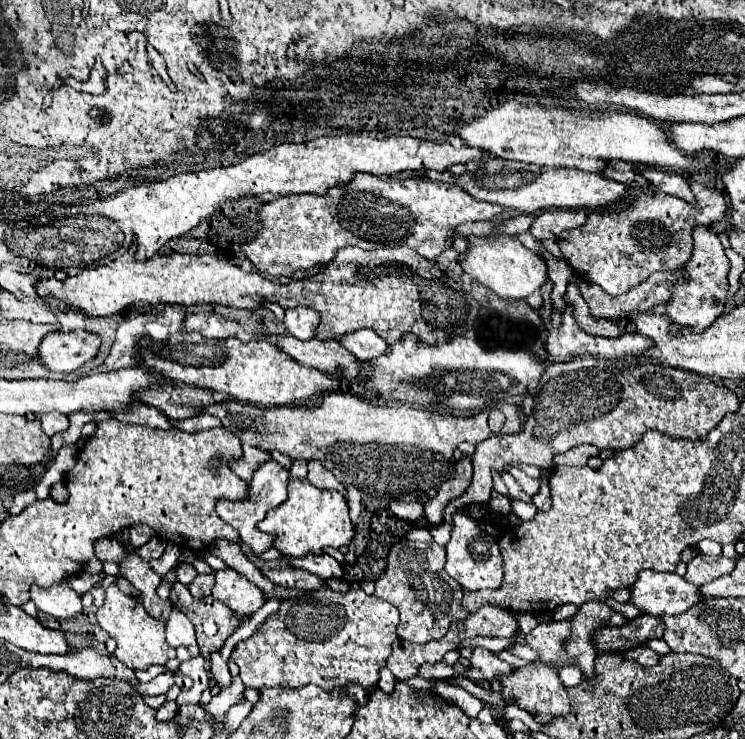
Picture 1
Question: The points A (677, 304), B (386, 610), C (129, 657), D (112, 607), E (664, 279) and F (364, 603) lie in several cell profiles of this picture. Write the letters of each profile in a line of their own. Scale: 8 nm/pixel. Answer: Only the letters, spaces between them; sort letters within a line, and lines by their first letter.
A
B F
C D
E

